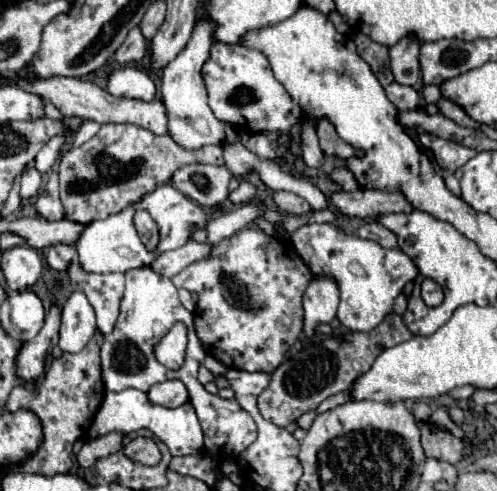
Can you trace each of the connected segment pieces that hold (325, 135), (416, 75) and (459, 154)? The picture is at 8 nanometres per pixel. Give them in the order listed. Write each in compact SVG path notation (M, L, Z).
M320 120L318 122L318 140L320 140L320 148L326 154L338 156L338 158L350 158L350 156L360 156L360 150L356 150L354 146L346 144L344 140L338 138L334 126L328 120Z
M414 34L404 36L394 46L390 46L390 68L398 84L414 86L420 80L420 64L418 64L418 48L420 40Z
M424 132L420 136L420 144L432 150L438 166L444 168L444 170L456 170L476 154L476 150L472 150L472 148L466 148L466 146L462 146L458 142L442 140L442 138L438 138L438 136L430 134L430 132Z

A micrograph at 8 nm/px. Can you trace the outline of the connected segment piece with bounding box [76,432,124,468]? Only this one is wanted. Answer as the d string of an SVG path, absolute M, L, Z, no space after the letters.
M110 432L110 434L100 436L100 438L86 440L84 446L82 446L82 450L76 456L78 464L82 468L90 468L98 458L108 456L112 452L118 452L122 448L122 440L124 440L122 432Z

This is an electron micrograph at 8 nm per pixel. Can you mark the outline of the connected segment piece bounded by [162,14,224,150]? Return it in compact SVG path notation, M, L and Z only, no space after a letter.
M200 14L196 20L192 38L184 46L184 50L164 68L164 74L162 74L162 102L166 104L166 110L168 110L170 136L188 150L196 150L204 144L224 142L224 124L214 116L214 112L208 106L208 90L202 78L202 66L210 58L214 32L216 32L216 22Z

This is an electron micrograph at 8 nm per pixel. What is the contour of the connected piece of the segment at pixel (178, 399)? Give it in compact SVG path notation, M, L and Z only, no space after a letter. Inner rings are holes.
M166 380L166 382L154 384L148 390L148 398L154 404L176 408L176 406L188 402L188 390L186 390L186 386L180 380Z

